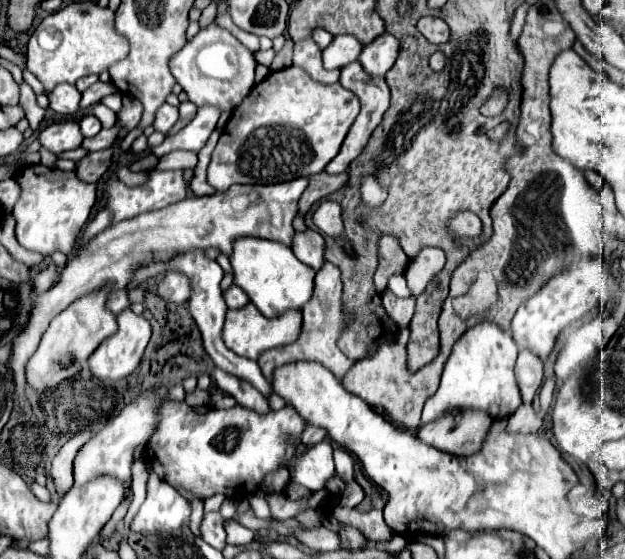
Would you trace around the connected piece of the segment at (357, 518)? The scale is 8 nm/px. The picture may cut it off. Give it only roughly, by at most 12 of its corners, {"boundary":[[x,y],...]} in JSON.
{"boundary":[[337,506],[333,516],[353,524],[369,540],[385,542],[393,530],[383,510],[357,512]]}

